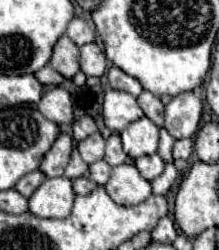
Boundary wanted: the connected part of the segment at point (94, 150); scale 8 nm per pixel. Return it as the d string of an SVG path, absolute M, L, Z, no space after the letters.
M94 132L86 140L78 142L78 152L86 164L94 164L104 158L104 138L100 132Z

